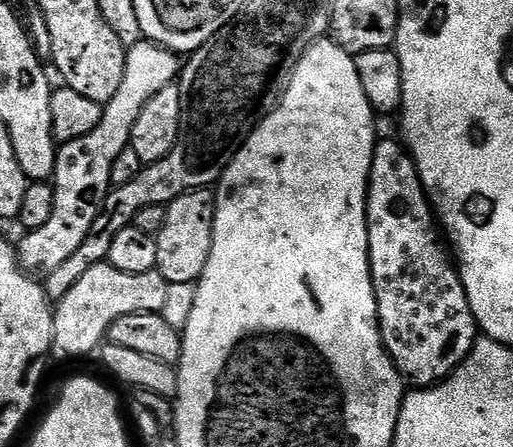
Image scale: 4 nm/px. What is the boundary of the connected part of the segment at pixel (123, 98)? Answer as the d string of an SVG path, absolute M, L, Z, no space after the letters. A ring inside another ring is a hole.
M141 40L133 46L127 47L124 55L122 85L118 87L114 100L110 100L104 106L104 115L98 128L94 128L94 132L90 132L78 140L63 143L59 147L54 175L54 212L50 212L50 220L46 220L46 224L42 224L42 228L27 231L23 235L25 238L18 242L20 267L27 274L47 276L50 272L54 272L54 268L61 266L70 255L78 252L78 248L82 248L82 240L86 240L86 236L91 234L92 226L96 222L100 208L104 205L104 199L108 197L108 191L112 186L110 168L114 168L114 160L118 160L120 153L129 149L132 129L138 116L142 116L142 108L146 108L146 104L150 104L150 100L154 96L158 96L158 92L162 92L162 88L173 85L177 81L181 69L181 59L173 51L158 45L157 42Z

